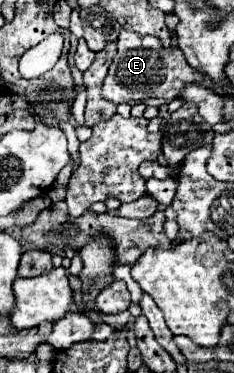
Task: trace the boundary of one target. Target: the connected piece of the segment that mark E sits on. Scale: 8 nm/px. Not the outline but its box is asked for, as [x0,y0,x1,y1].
[102,30,208,106]

